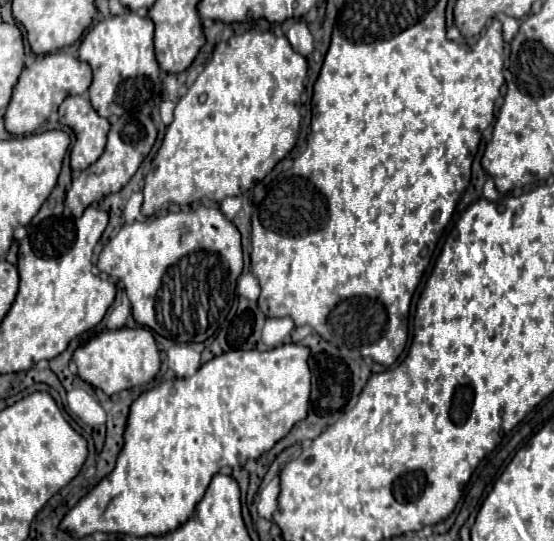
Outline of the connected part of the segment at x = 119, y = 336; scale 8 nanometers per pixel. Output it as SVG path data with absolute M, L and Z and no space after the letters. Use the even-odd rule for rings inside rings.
M137 327L137 329L117 329L117 331L105 331L85 345L77 347L73 353L73 361L77 365L79 377L87 381L89 385L101 389L105 395L113 397L125 389L149 383L155 379L161 367L159 349L149 329Z

